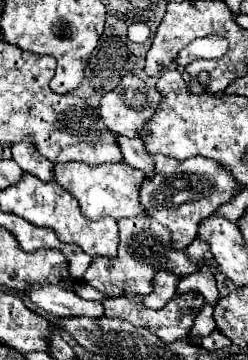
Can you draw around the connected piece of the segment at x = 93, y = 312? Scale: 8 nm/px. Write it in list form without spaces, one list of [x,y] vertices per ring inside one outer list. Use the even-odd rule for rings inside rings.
[[[32,286],[26,290],[30,300],[46,310],[48,314],[60,316],[60,318],[74,318],[74,316],[90,316],[100,318],[104,316],[104,308],[100,302],[90,302],[80,298],[78,294],[64,290],[62,286]]]

